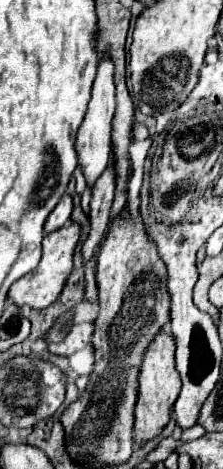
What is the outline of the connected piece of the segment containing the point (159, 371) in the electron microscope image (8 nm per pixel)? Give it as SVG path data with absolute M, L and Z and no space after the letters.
M158 333L158 337L150 343L150 349L146 351L146 357L142 361L140 369L140 387L138 387L138 403L136 403L136 425L134 425L134 445L142 447L146 441L154 439L170 421L170 409L180 393L180 381L176 373L176 363L174 363L174 351L176 351L176 341L174 337L166 337L166 333Z

